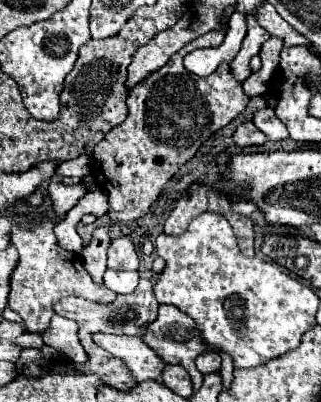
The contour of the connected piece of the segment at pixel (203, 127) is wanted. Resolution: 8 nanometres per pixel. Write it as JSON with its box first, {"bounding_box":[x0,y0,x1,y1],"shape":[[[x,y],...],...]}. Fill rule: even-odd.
{"bounding_box":[82,31,248,283],"shape":[[[214,31],[214,33],[206,33],[206,37],[198,37],[194,39],[190,45],[184,45],[178,53],[174,53],[174,57],[170,57],[170,61],[154,71],[150,77],[146,77],[146,81],[140,81],[136,87],[132,87],[128,91],[128,117],[124,123],[116,125],[114,129],[110,129],[110,133],[106,133],[106,137],[94,147],[92,159],[94,159],[94,171],[98,173],[98,177],[102,179],[100,189],[108,195],[108,219],[110,225],[102,225],[92,233],[92,241],[88,245],[82,247],[82,265],[88,271],[88,275],[92,277],[94,283],[103,283],[104,271],[106,271],[106,251],[110,245],[110,237],[108,231],[112,229],[114,223],[120,221],[132,221],[142,217],[148,207],[154,203],[154,199],[158,197],[160,189],[164,187],[164,183],[178,171],[178,167],[182,163],[186,163],[188,159],[194,157],[194,153],[198,151],[198,147],[218,129],[222,129],[224,125],[228,125],[236,115],[240,115],[244,111],[244,107],[248,105],[248,95],[242,89],[242,83],[236,81],[236,77],[230,73],[230,67],[226,63],[222,63],[212,75],[208,77],[198,77],[192,75],[184,69],[182,59],[186,53],[194,51],[194,49],[202,49],[202,47],[216,47],[220,45],[224,39],[224,31]]]}

